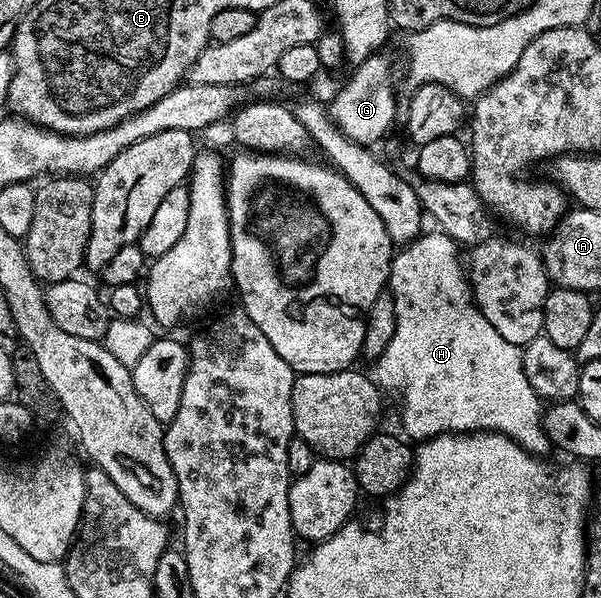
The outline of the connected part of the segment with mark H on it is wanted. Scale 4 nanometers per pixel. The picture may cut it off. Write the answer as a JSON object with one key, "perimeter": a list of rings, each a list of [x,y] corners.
{"perimeter":[[[437,229],[431,231],[431,235],[423,233],[411,243],[405,244],[395,254],[394,260],[390,262],[388,290],[393,295],[396,305],[396,333],[392,333],[392,341],[388,341],[388,349],[384,349],[380,358],[373,360],[373,380],[383,392],[389,393],[391,391],[392,394],[398,395],[399,401],[402,402],[402,427],[407,431],[405,434],[411,440],[421,441],[437,435],[449,435],[464,431],[499,431],[501,435],[506,435],[512,441],[516,441],[525,451],[530,451],[539,457],[545,456],[547,454],[545,451],[551,450],[552,444],[549,437],[546,436],[546,430],[542,424],[544,403],[532,389],[532,385],[528,385],[528,377],[524,377],[522,347],[517,343],[504,341],[504,337],[500,337],[500,333],[496,333],[496,329],[492,329],[492,325],[488,325],[488,317],[484,317],[484,313],[480,313],[480,309],[474,304],[474,293],[470,290],[463,260],[462,263],[458,260],[459,244]]]}

